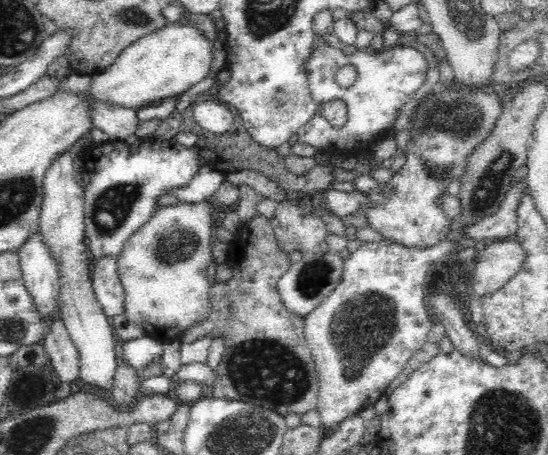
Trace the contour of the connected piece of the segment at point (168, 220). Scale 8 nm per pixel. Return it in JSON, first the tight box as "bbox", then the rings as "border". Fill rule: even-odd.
{"bbox":[117,199,216,342],"border":[[[212,199],[176,205],[159,206],[156,212],[128,238],[118,254],[117,271],[124,289],[124,313],[130,322],[142,325],[143,332],[166,342],[204,320],[211,312],[211,285],[206,277],[208,264],[212,262],[212,212],[216,203]]]}

